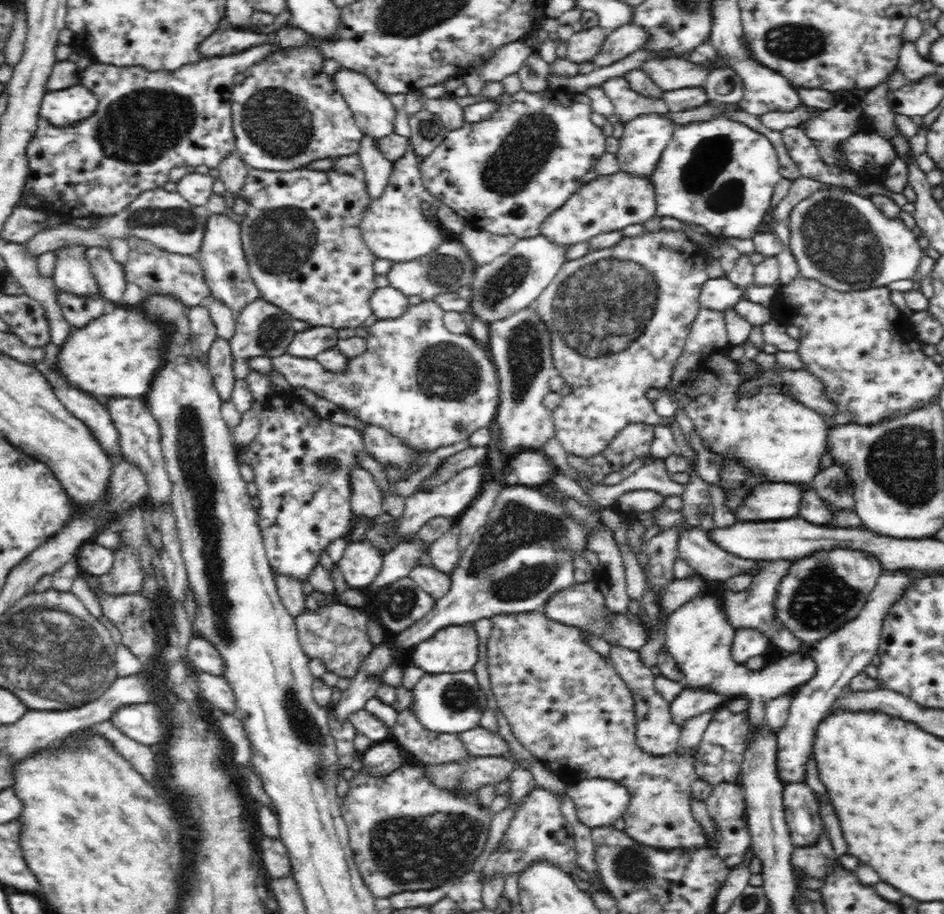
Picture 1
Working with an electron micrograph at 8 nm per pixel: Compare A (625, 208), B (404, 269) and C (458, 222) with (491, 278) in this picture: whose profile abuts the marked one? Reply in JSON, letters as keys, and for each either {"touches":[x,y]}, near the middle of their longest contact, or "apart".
{"A":{"touches":[551,240]},"B":{"touches":[472,276]},"C":"apart"}

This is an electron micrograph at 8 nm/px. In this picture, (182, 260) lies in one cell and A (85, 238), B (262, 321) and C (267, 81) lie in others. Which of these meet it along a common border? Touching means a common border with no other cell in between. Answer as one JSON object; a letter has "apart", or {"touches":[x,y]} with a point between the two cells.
{"A":{"touches":[157,246]},"B":"apart","C":"apart"}

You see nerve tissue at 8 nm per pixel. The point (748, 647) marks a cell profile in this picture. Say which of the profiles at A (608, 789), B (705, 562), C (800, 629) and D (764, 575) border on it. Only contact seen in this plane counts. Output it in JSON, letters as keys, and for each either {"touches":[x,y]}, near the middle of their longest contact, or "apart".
{"A":"apart","B":"apart","C":"apart","D":{"touches":[759,630]}}

